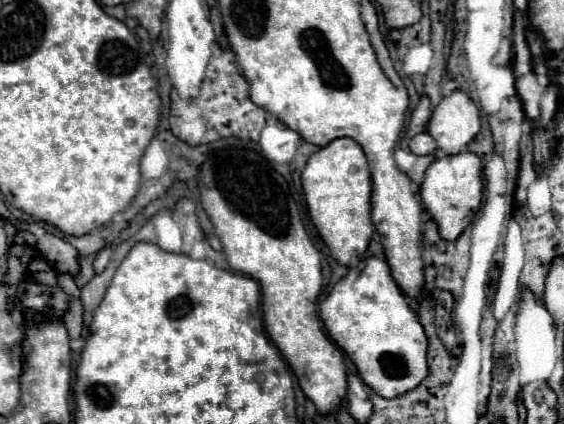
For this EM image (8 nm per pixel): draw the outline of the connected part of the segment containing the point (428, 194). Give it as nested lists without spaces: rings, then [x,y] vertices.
[[[472,152],[436,158],[424,174],[420,198],[424,208],[436,220],[440,236],[444,240],[456,240],[462,234],[462,230],[472,222],[482,202],[482,160]]]

